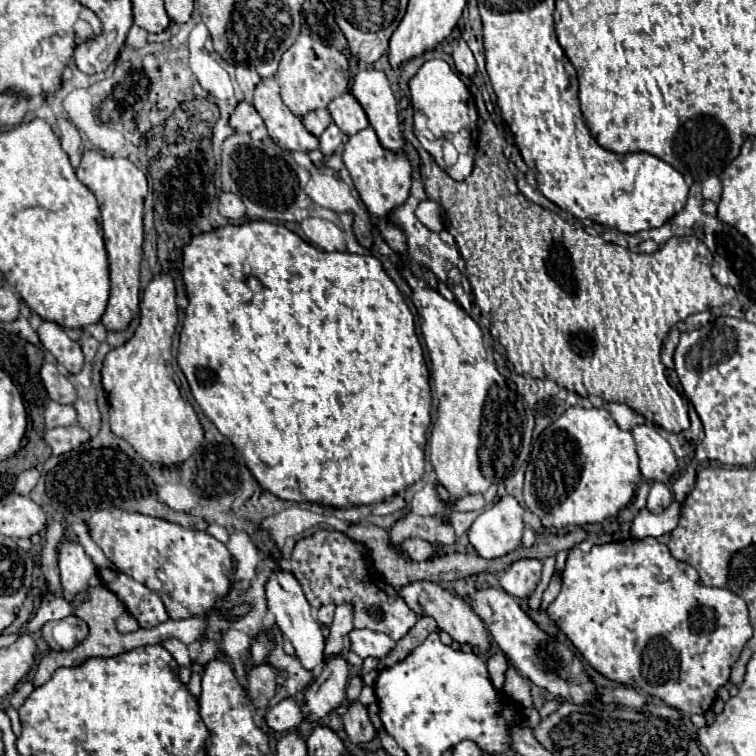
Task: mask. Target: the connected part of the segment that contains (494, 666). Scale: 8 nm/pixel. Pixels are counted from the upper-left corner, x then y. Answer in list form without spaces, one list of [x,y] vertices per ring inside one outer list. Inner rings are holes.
[[[501,651],[493,653],[493,655],[487,659],[487,667],[489,667],[489,675],[491,675],[493,685],[495,685],[497,689],[503,689],[503,685],[505,685],[505,671],[507,671],[507,667],[509,667],[507,657],[505,657]]]

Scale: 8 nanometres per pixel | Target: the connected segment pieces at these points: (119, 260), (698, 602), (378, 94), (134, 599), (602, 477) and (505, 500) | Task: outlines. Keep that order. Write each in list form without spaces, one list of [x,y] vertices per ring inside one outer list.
[[[85,151],[77,169],[77,179],[97,197],[101,205],[101,229],[107,249],[111,295],[101,325],[107,331],[125,331],[139,313],[140,265],[143,257],[144,199],[148,192],[147,177],[129,159],[105,157],[97,151]]]
[[[651,537],[593,545],[589,553],[573,547],[561,573],[561,593],[547,607],[547,615],[597,673],[657,697],[669,707],[681,709],[683,715],[711,709],[717,689],[729,681],[731,665],[753,635],[741,597],[727,587],[701,585],[699,573],[689,563],[677,561],[665,543]]]
[[[363,69],[355,75],[351,93],[367,113],[369,125],[375,129],[379,143],[389,151],[403,151],[405,141],[399,129],[397,103],[385,73]]]
[[[99,569],[97,571],[103,587],[113,591],[119,601],[127,607],[127,611],[135,617],[139,627],[155,627],[157,623],[167,621],[167,611],[163,601],[145,585],[131,579],[129,575],[113,569]]]
[[[569,407],[533,443],[523,501],[547,529],[601,523],[631,503],[639,481],[641,471],[633,435],[621,431],[607,409]]]
[[[501,497],[493,507],[481,511],[469,529],[469,543],[483,559],[503,557],[521,545],[523,507],[515,497]]]

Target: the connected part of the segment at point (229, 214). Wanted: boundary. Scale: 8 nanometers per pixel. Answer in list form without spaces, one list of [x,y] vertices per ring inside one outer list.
[[[221,193],[221,197],[219,197],[219,213],[225,215],[227,219],[231,219],[231,221],[241,221],[241,219],[245,219],[243,201],[237,195]]]

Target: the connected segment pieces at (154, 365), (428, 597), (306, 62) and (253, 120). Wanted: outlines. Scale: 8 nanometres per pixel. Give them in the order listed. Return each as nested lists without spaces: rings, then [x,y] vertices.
[[[159,275],[151,279],[147,289],[143,291],[141,299],[141,323],[135,331],[135,335],[123,345],[107,353],[103,369],[101,369],[101,385],[107,395],[109,403],[109,423],[111,431],[125,439],[139,457],[153,465],[161,465],[167,469],[175,469],[183,461],[187,461],[203,441],[203,429],[199,425],[197,413],[185,401],[179,393],[179,387],[175,385],[171,377],[171,341],[175,335],[175,325],[177,325],[177,305],[175,305],[175,285],[169,275]]]
[[[415,581],[415,583],[407,585],[407,587],[401,587],[399,595],[405,599],[405,603],[417,615],[429,615],[429,617],[433,617],[437,621],[439,629],[447,631],[453,637],[453,641],[467,643],[467,645],[471,645],[473,649],[479,649],[479,651],[487,651],[489,649],[489,635],[487,635],[487,629],[485,629],[481,617],[457,593],[453,593],[449,589],[443,589],[441,585],[437,585],[433,581]]]
[[[300,34],[297,41],[283,53],[279,61],[279,71],[275,75],[281,85],[283,103],[297,115],[303,117],[309,111],[323,109],[331,99],[339,97],[349,85],[347,57],[337,49],[329,47],[325,41],[315,35]]]
[[[241,101],[237,105],[237,109],[233,111],[233,115],[229,119],[229,125],[239,133],[251,133],[255,127],[263,125],[263,119],[261,119],[261,115],[255,111],[255,107],[251,103]]]

